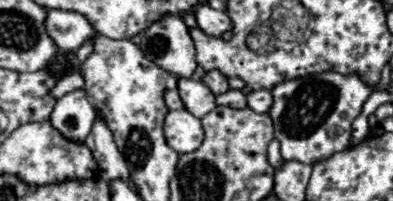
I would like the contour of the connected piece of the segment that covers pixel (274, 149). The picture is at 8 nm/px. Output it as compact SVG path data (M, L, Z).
M274 138L268 146L267 158L269 163L275 166L275 168L281 167L284 163L280 153L280 143L276 138Z

